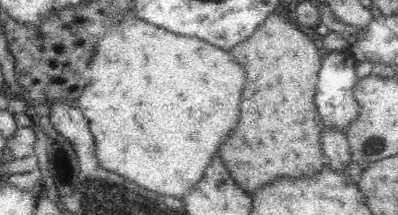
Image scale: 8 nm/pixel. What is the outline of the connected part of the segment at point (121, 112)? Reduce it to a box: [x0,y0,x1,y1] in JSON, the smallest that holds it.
[73,16,245,199]

